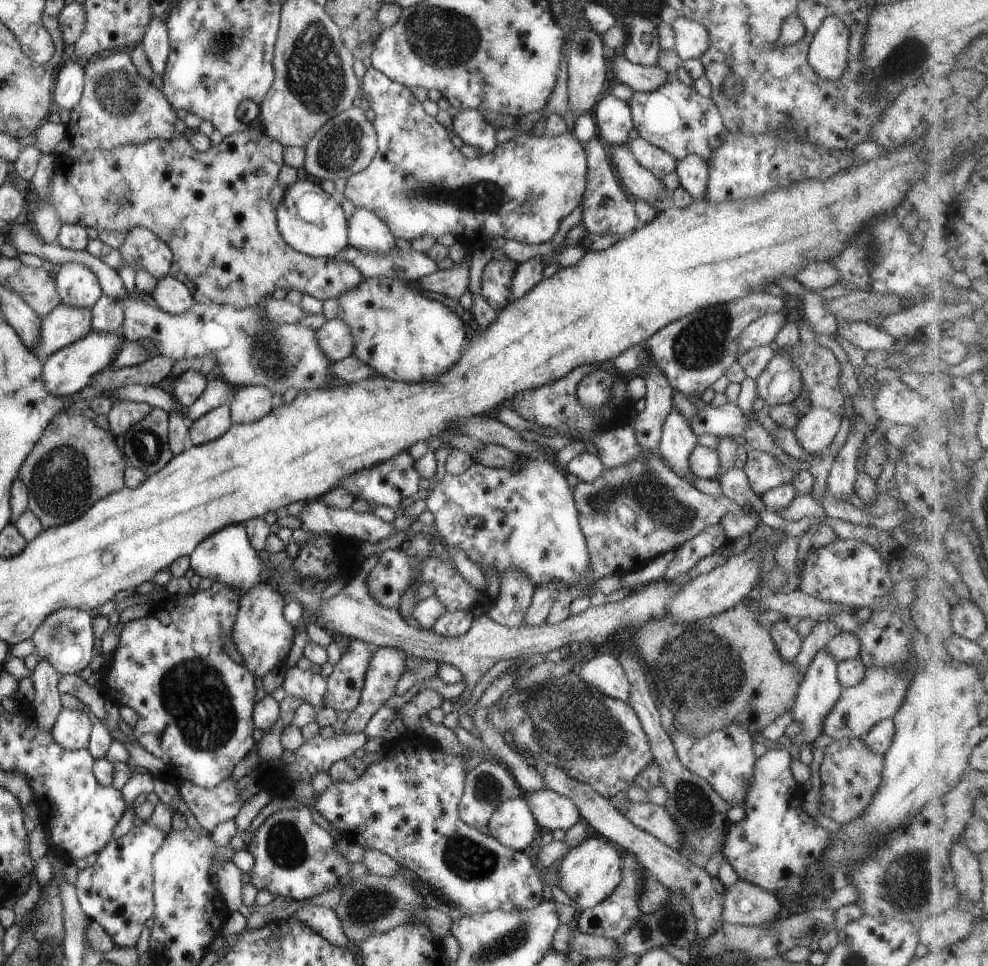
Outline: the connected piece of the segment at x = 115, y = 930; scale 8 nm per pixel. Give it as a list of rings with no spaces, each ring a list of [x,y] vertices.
[[[144,821],[144,824],[140,824],[140,826],[133,825],[126,835],[113,838],[106,844],[98,853],[98,859],[92,866],[88,864],[84,870],[78,872],[74,884],[77,888],[82,910],[90,921],[96,921],[110,934],[119,948],[136,949],[138,938],[140,938],[140,934],[144,930],[146,920],[154,914],[154,869],[152,868],[152,860],[156,850],[164,844],[166,834],[160,828],[149,824],[148,821]]]

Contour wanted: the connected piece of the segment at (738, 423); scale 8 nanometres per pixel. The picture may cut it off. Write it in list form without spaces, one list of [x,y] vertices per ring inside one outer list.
[[[711,403],[703,404],[692,420],[691,429],[696,435],[712,434],[712,436],[738,436],[746,432],[746,418],[737,404],[726,403],[715,408]]]

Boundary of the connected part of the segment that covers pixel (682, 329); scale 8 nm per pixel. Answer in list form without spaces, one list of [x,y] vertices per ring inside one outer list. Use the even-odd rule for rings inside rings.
[[[764,291],[752,292],[746,298],[732,302],[700,308],[694,314],[670,322],[646,340],[650,360],[658,364],[658,368],[666,374],[672,390],[677,390],[686,398],[694,394],[701,400],[706,389],[738,360],[738,336],[756,318],[784,310],[784,302],[782,296],[774,296]]]

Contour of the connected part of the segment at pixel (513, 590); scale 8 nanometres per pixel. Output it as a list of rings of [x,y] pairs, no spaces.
[[[506,570],[501,580],[498,598],[486,610],[496,623],[508,628],[524,627],[524,616],[530,608],[537,586],[520,570]]]

